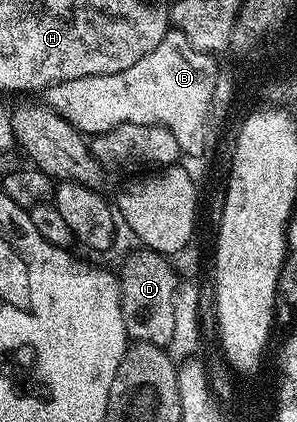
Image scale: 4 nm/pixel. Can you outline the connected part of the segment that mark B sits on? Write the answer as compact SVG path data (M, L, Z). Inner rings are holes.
M169 31L133 67L113 75L69 79L45 90L45 103L84 135L104 133L125 123L164 125L177 139L180 154L189 157L203 145L203 119L207 101L213 101L212 80L219 75L214 56L194 49L178 31Z

